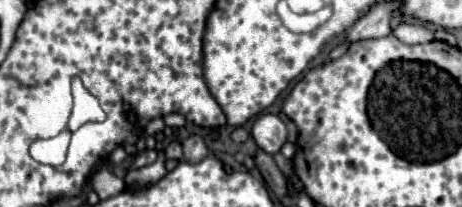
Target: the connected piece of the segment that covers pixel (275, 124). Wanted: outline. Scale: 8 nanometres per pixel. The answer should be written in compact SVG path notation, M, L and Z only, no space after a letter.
M262 115L252 125L252 137L260 149L274 155L286 143L286 125L278 119L278 115Z

